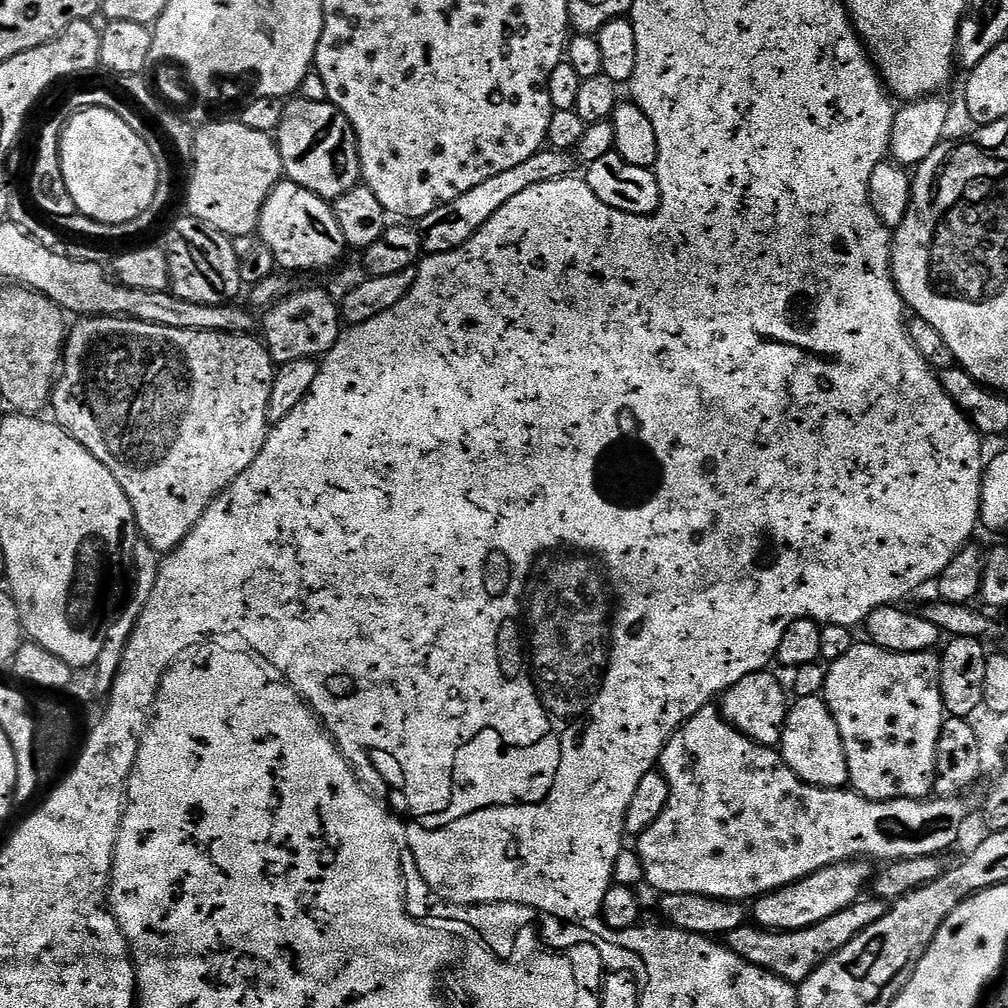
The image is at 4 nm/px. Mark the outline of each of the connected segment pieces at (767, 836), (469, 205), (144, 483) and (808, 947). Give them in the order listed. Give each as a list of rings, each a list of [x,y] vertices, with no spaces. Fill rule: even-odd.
[[[709,706],[698,710],[687,722],[682,725],[679,732],[674,733],[669,740],[664,752],[658,761],[659,771],[663,772],[670,786],[670,798],[658,814],[654,826],[650,826],[638,837],[640,843],[640,860],[644,863],[644,876],[657,888],[657,893],[671,894],[673,892],[685,892],[686,894],[702,894],[713,896],[719,900],[751,901],[768,892],[776,892],[785,888],[788,884],[798,882],[818,870],[822,870],[831,864],[840,864],[844,860],[858,860],[867,858],[869,861],[891,862],[893,860],[905,860],[906,858],[918,858],[919,856],[940,856],[960,836],[964,828],[964,819],[968,816],[968,804],[956,794],[937,795],[935,798],[922,800],[867,800],[855,790],[844,788],[815,788],[812,784],[806,784],[800,779],[800,775],[785,762],[783,755],[775,747],[767,744],[757,744],[749,736],[744,736],[738,729],[722,715],[721,709]]]
[[[541,150],[533,154],[526,162],[518,166],[510,166],[510,170],[502,170],[502,174],[489,178],[486,182],[474,186],[474,190],[469,190],[462,194],[460,198],[455,198],[448,205],[442,205],[440,209],[434,210],[429,216],[424,216],[418,222],[420,242],[423,251],[428,254],[442,254],[470,242],[510,198],[515,198],[517,194],[522,194],[522,190],[530,190],[530,186],[538,186],[538,182],[550,182],[559,180],[561,176],[573,175],[577,170],[578,160],[571,151]]]
[[[89,316],[87,318],[77,319],[76,325],[71,325],[70,331],[67,333],[66,340],[69,345],[72,344],[84,344],[84,360],[80,356],[67,357],[66,368],[68,364],[68,372],[72,376],[76,376],[84,368],[84,380],[80,376],[76,376],[72,380],[72,388],[68,388],[64,393],[61,394],[60,400],[64,404],[60,404],[56,408],[55,419],[58,421],[61,428],[65,428],[72,437],[74,437],[78,443],[82,446],[86,446],[86,450],[90,450],[90,454],[94,454],[94,458],[98,458],[98,462],[102,462],[106,467],[114,474],[114,478],[120,480],[122,490],[126,494],[126,498],[130,502],[130,506],[134,510],[136,515],[135,527],[140,528],[140,532],[144,535],[144,540],[149,544],[151,551],[156,554],[167,554],[173,552],[173,550],[182,543],[186,538],[186,534],[190,534],[190,530],[194,530],[194,526],[202,517],[208,507],[216,501],[218,496],[221,496],[223,492],[234,483],[242,473],[251,467],[254,461],[258,458],[258,454],[264,449],[264,443],[268,437],[270,431],[270,421],[268,418],[268,403],[270,402],[270,394],[272,393],[272,378],[274,375],[274,361],[270,353],[268,353],[267,347],[259,339],[254,339],[251,335],[241,334],[232,335],[226,332],[209,332],[209,331],[196,331],[194,329],[174,329],[164,324],[151,324],[148,321],[135,320],[126,316]]]
[[[879,898],[868,899],[855,900],[846,910],[800,931],[773,932],[771,929],[763,929],[754,924],[745,924],[726,936],[724,942],[732,952],[758,965],[759,968],[798,984],[812,974],[818,965],[848,945],[858,934],[862,934],[862,930],[874,926],[874,922],[878,922],[888,913],[889,905],[885,901]]]

